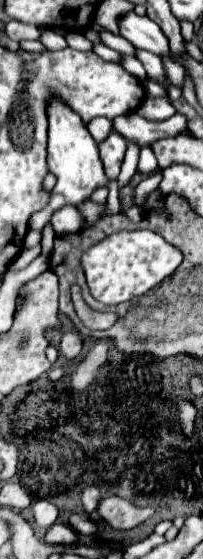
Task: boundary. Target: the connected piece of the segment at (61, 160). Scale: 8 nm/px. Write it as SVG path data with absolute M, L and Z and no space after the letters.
M52 96L48 100L46 112L48 112L48 122L50 122L50 126L48 126L48 166L50 166L50 172L58 178L58 182L52 190L50 204L44 210L31 216L29 230L42 230L44 224L48 224L54 210L58 210L66 204L78 206L84 198L90 198L94 188L108 186L112 190L112 186L116 184L116 182L106 178L100 156L98 156L98 144L92 140L82 118L66 102L62 102L58 96Z

